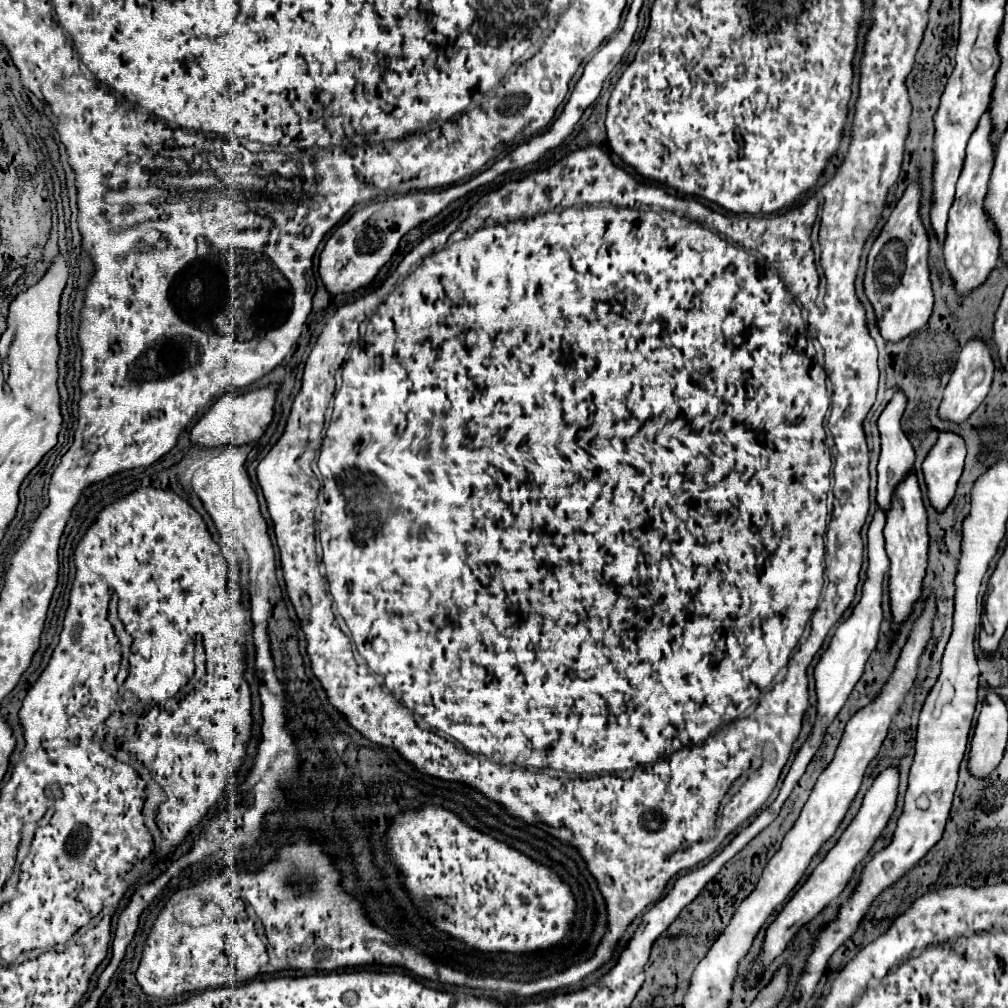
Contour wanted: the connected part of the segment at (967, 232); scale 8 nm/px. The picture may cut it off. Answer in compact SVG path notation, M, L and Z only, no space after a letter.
M986 110L968 140L966 160L964 160L962 174L956 184L956 196L950 208L950 218L948 218L948 228L946 228L944 258L956 282L956 288L962 294L968 294L972 288L980 286L980 282L988 278L990 270L998 264L998 258L1000 258L1000 232L984 210L984 200L988 194L988 180L994 168L994 158L996 158L996 144L992 142L992 134L994 134L994 124L992 124L990 110Z

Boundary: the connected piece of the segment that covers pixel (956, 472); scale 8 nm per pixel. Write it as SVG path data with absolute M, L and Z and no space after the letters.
M952 430L940 432L936 444L922 462L928 498L936 510L944 510L954 498L966 456L964 438Z

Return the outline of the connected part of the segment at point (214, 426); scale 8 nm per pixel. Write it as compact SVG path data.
M266 386L248 394L232 394L232 392L224 394L210 406L210 410L190 430L192 442L202 446L226 446L226 444L240 446L258 440L264 434L266 426L272 422L274 398L276 398L276 386Z

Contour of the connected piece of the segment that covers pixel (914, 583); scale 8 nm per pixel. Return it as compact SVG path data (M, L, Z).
M916 470L908 472L908 476L896 486L892 500L890 500L890 510L886 514L886 528L884 528L884 538L886 538L886 552L890 558L890 598L892 598L892 618L894 618L894 628L900 626L902 620L908 618L914 602L920 596L922 588L922 578L926 574L926 554L928 554L928 532L926 532L926 508L922 502L922 492L918 486Z

